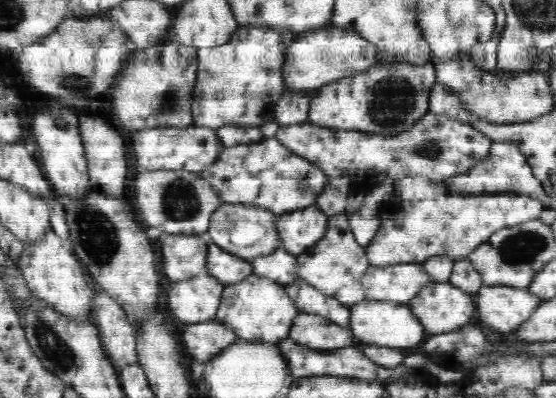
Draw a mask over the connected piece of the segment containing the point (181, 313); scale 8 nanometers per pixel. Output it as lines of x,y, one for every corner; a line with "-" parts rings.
206,271
181,278
168,284
168,307
184,325
210,321
216,318
224,287
223,282

